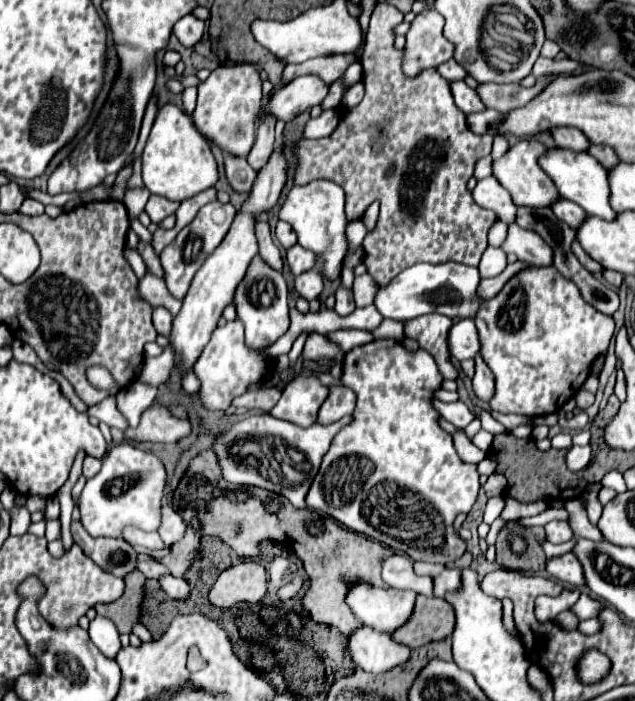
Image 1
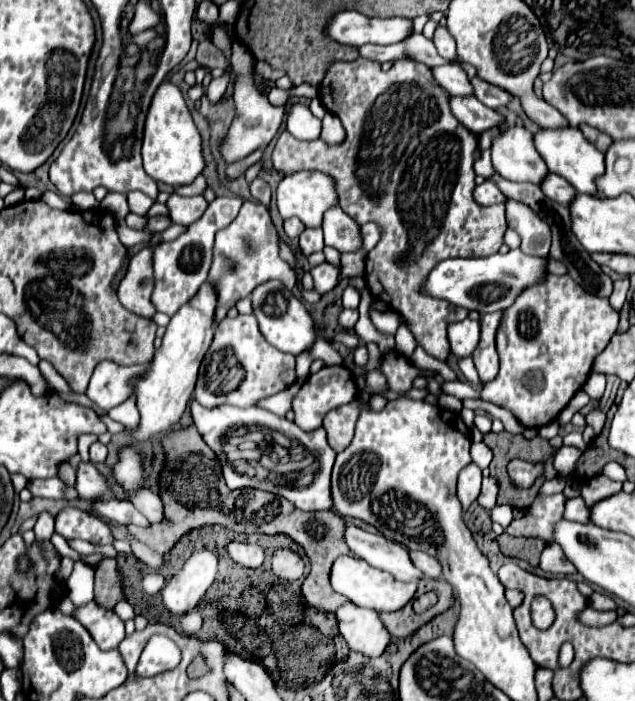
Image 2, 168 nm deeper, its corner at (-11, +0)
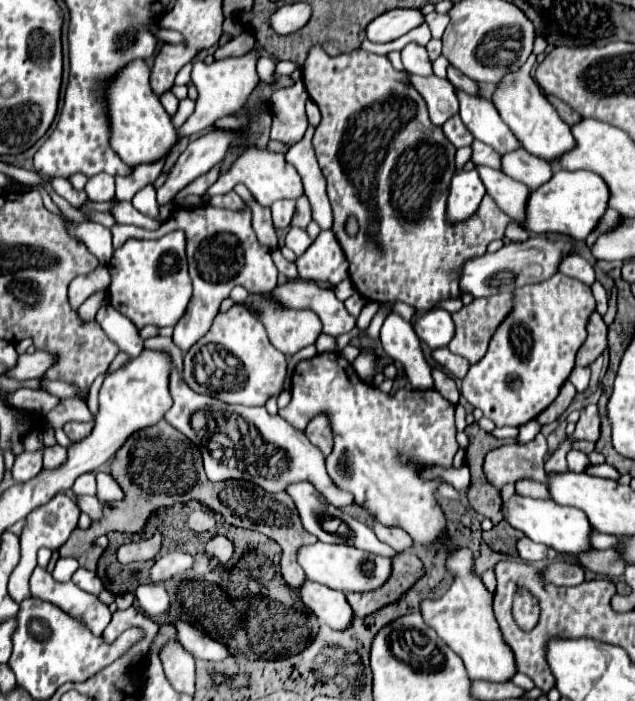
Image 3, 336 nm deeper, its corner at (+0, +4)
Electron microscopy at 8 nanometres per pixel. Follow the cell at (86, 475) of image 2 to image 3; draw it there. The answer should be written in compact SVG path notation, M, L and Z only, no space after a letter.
M62 445L44 449L44 467L48 467L48 469L58 469L60 465L66 463L66 459L68 459L68 449Z

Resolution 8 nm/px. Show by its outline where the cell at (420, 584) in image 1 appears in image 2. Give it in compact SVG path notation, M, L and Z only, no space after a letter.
M345 521L345 541L353 555L383 571L389 571L399 581L417 581L423 577L423 573L411 563L409 549L383 537L381 533L367 533Z

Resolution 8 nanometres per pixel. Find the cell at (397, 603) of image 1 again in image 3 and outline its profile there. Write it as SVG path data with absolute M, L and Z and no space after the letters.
M316 543L300 549L298 553L300 567L304 569L310 581L322 583L330 589L344 591L344 593L368 593L380 589L392 575L392 561L386 557L374 557L372 553L364 553L360 549L352 549L350 545L330 545L330 543Z

